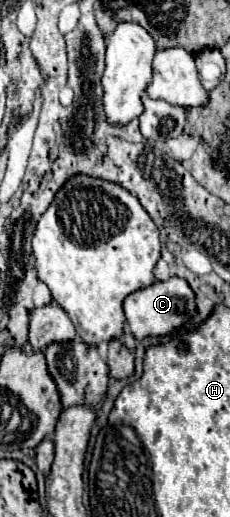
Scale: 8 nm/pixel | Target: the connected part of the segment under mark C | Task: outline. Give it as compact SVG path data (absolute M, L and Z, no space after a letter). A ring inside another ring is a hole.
M170 277L168 281L156 281L140 291L130 293L124 299L124 313L126 321L130 325L132 335L142 341L146 337L162 337L172 333L176 327L180 327L192 313L194 313L194 291L190 285L180 277Z

